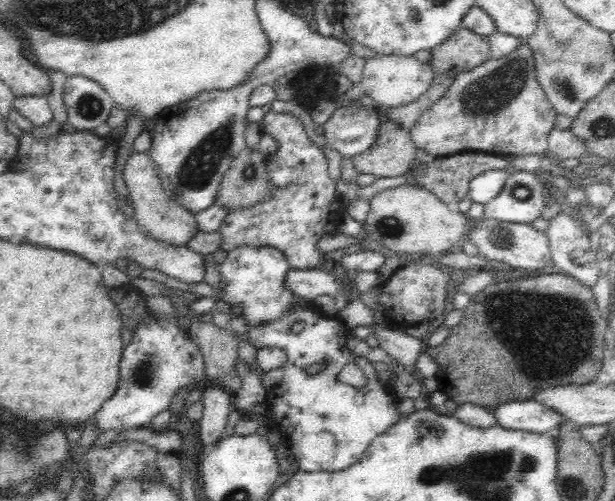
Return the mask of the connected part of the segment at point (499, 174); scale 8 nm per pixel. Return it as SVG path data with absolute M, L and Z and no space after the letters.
M503 166L486 170L471 178L467 194L469 194L472 202L481 205L490 202L492 198L495 198L501 192L507 174L508 168Z

